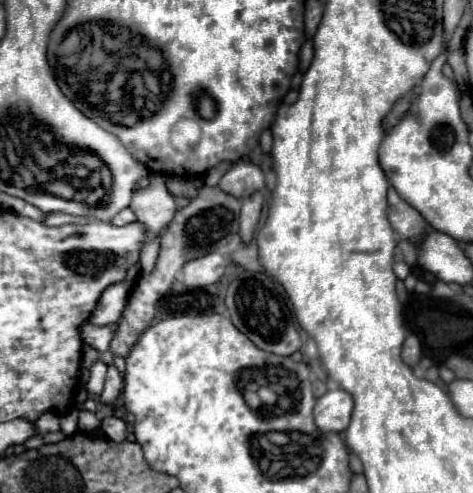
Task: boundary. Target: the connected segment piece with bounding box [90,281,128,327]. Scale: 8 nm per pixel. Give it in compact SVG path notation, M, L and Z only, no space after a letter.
M124 281L116 283L114 287L108 287L106 295L102 295L102 299L98 301L98 307L92 313L90 323L98 325L98 327L112 325L114 321L118 321L124 305L126 305L126 299L128 299L128 285Z

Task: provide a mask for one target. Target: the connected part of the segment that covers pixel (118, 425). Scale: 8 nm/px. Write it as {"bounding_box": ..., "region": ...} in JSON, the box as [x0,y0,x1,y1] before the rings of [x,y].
{"bounding_box":[100,415,126,441],"region":[[[114,415],[104,417],[104,419],[100,421],[100,429],[102,429],[102,433],[106,433],[106,437],[112,439],[112,441],[122,441],[122,439],[126,439],[126,423],[124,423],[120,417],[114,417]]]}

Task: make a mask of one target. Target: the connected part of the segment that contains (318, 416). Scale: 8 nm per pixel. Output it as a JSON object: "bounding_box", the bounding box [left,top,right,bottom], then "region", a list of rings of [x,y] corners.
{"bounding_box":[314,389,354,433],"region":[[[342,389],[328,391],[316,401],[316,407],[314,407],[316,427],[322,433],[330,433],[330,431],[342,433],[350,425],[352,409],[354,409],[354,401],[350,393]]]}

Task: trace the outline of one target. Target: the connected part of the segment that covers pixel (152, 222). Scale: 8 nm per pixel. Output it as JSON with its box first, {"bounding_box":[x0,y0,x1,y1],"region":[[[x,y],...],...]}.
{"bounding_box":[130,173,176,235],"region":[[[150,173],[148,177],[150,177],[148,187],[134,191],[130,209],[136,215],[136,219],[146,223],[148,231],[152,231],[154,235],[154,233],[162,233],[164,227],[174,219],[176,205],[174,205],[174,197],[170,195],[164,183],[164,175]]]}

